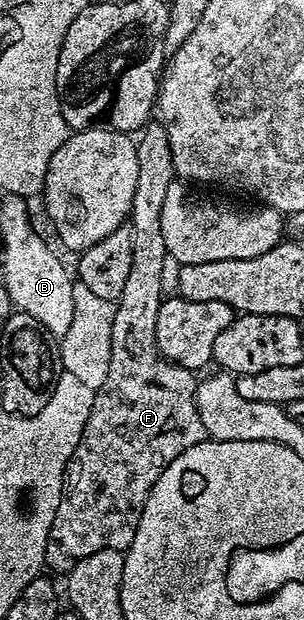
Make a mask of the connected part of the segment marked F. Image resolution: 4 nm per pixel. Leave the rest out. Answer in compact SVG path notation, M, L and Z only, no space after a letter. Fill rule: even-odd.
M160 123L146 125L140 130L136 143L139 180L135 182L135 199L131 199L127 222L133 252L131 272L127 275L123 291L117 296L113 310L111 359L107 367L107 379L103 379L103 387L96 389L93 394L91 415L87 419L87 427L83 427L79 447L75 447L69 466L65 468L65 486L59 499L59 511L55 511L55 519L47 535L45 564L61 575L70 573L79 559L87 559L87 555L95 555L95 551L129 549L131 539L135 539L135 527L139 527L139 515L147 503L147 495L159 475L176 457L183 455L183 451L195 447L207 437L203 419L197 410L198 378L194 370L185 369L162 357L155 339L155 323L163 300L163 267L169 257L167 243L163 243L161 220L167 187L171 187L175 180L171 143L167 139L165 126Z

